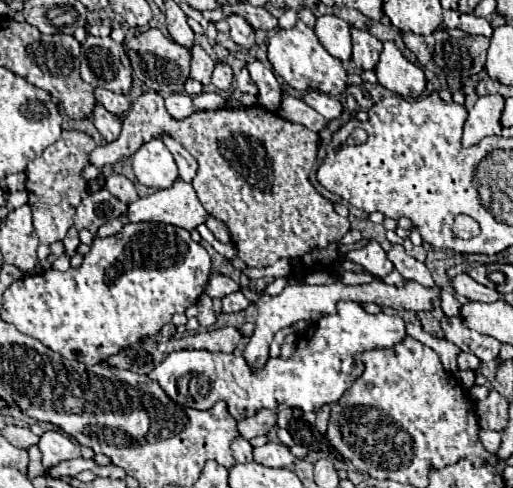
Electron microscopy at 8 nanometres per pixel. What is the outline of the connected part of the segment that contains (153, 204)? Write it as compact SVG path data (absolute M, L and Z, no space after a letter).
M178 179L170 189L156 191L148 197L138 199L128 207L126 215L130 223L160 221L188 231L196 229L208 219L208 213L196 197L196 191L182 179Z

